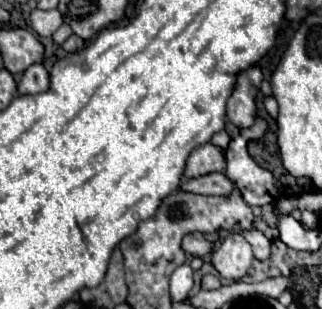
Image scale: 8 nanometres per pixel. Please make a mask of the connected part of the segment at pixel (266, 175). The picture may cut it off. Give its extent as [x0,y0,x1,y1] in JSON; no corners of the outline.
[226,118,278,206]

